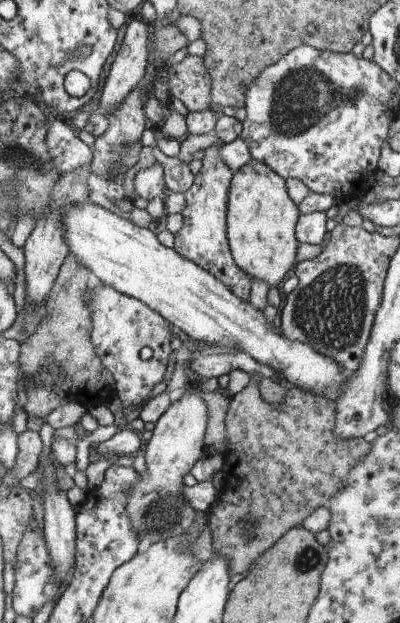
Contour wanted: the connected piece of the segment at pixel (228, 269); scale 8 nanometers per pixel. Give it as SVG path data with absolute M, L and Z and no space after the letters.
M222 141L219 144L212 144L204 152L202 170L200 174L197 174L190 190L185 192L187 205L184 212L183 227L174 235L174 248L180 256L194 260L202 268L208 269L208 272L218 276L218 280L222 280L236 296L240 296L248 302L253 279L234 260L229 242L228 200L234 170L220 156L223 145Z

